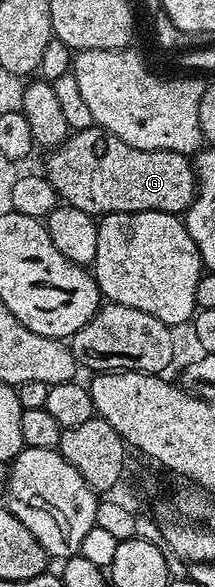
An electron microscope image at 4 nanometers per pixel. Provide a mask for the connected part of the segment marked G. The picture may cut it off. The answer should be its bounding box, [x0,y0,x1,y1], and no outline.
[44,127,198,215]

